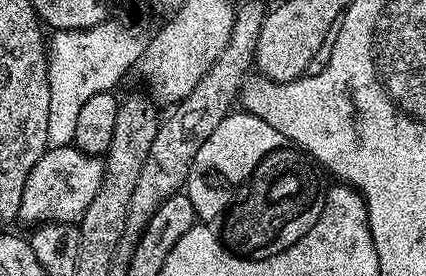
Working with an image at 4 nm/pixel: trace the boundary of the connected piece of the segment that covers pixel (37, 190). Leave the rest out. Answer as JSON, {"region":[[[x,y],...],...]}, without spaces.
{"region":[[[73,144],[49,148],[30,171],[22,195],[19,220],[25,221],[28,227],[50,221],[76,225],[82,215],[86,215],[86,207],[90,207],[94,195],[98,195],[103,178],[104,162],[101,158],[88,156]]]}

